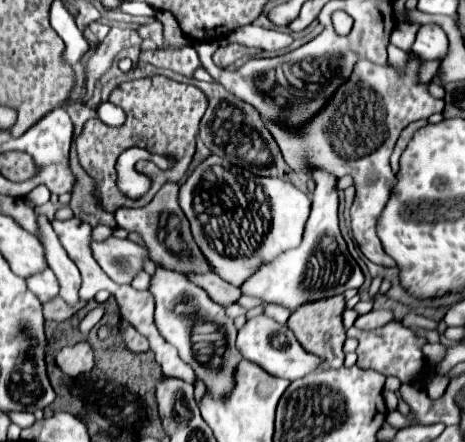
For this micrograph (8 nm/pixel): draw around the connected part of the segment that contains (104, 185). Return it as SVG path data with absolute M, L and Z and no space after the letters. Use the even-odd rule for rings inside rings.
M151 76L121 84L121 88L117 88L109 100L125 110L127 122L121 128L109 128L101 120L89 120L83 128L83 134L79 136L79 162L97 180L103 206L109 212L115 212L117 206L131 206L131 202L125 194L119 192L115 182L117 156L131 146L139 146L153 154L165 154L173 160L173 166L168 171L160 170L150 161L136 163L137 171L152 179L150 189L141 198L153 198L165 184L165 180L181 182L195 154L195 136L199 132L199 120L207 108L207 98L199 88L191 84L181 84L165 76Z

